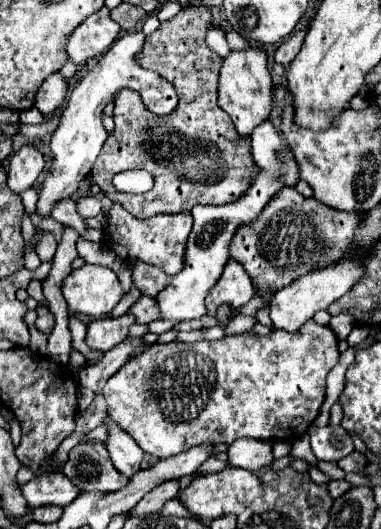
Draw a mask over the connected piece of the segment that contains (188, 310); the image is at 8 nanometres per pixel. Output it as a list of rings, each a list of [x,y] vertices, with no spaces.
[[[269,120],[261,122],[253,132],[251,132],[251,146],[253,146],[253,160],[259,166],[259,176],[253,182],[253,186],[247,190],[243,198],[239,198],[233,204],[225,206],[195,206],[191,210],[191,216],[195,220],[193,230],[189,234],[189,244],[187,244],[187,254],[185,254],[185,266],[183,270],[173,276],[163,292],[157,294],[157,308],[161,314],[161,320],[171,320],[171,322],[181,322],[181,320],[193,320],[201,318],[207,314],[205,308],[205,296],[209,288],[219,280],[221,270],[225,268],[229,260],[229,240],[237,226],[251,222],[261,214],[265,204],[285,186],[293,186],[299,180],[299,166],[295,162],[295,156],[291,148],[281,140],[277,128]]]

